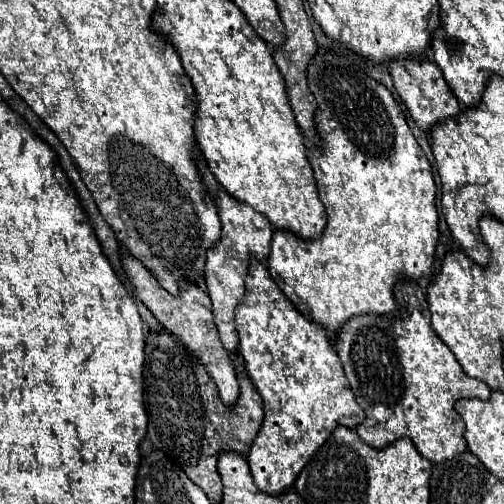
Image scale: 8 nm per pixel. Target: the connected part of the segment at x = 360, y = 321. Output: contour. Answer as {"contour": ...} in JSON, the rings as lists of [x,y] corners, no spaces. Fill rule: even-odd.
{"contour":[[[402,281],[394,289],[394,297],[400,305],[400,317],[382,315],[360,315],[350,319],[336,337],[336,353],[344,365],[344,373],[356,395],[356,401],[366,411],[366,421],[356,427],[356,433],[364,443],[374,449],[384,449],[398,441],[400,437],[412,439],[418,453],[430,463],[444,463],[466,453],[468,445],[464,441],[464,421],[456,413],[454,403],[458,399],[476,397],[490,399],[490,387],[484,381],[468,377],[448,345],[436,335],[430,325],[430,309],[422,287],[416,281]]]}

